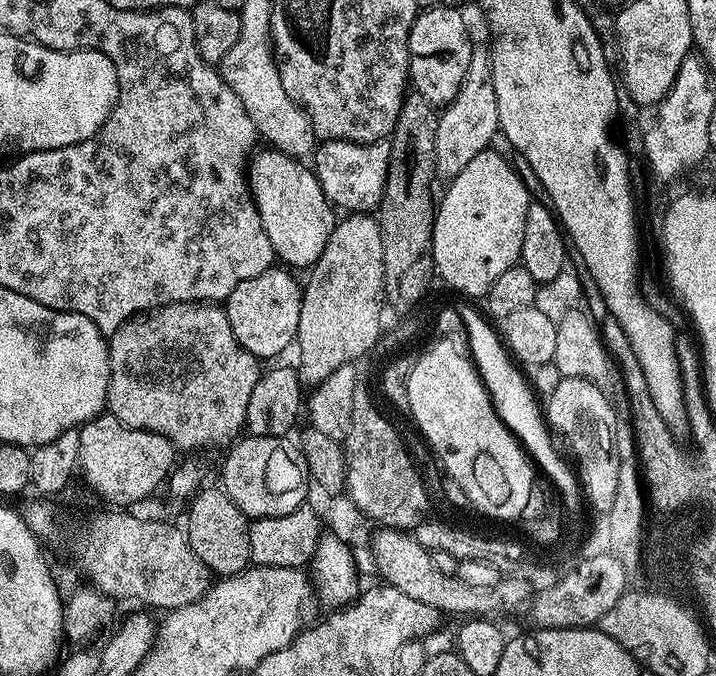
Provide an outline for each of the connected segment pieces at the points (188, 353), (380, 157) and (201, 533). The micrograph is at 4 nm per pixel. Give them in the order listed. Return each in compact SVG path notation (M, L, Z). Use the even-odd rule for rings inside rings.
M201 302L199 304L168 304L161 306L147 314L137 315L135 318L124 321L118 331L111 333L108 345L108 402L107 411L118 422L122 422L127 428L146 430L154 434L162 434L173 448L184 454L196 454L199 448L208 448L211 444L224 444L228 446L241 435L246 418L246 402L250 402L250 390L258 382L262 371L262 364L255 356L245 350L234 338L228 322L228 313L223 307L212 302Z
M390 139L375 140L369 144L355 144L349 140L326 140L317 147L314 153L314 171L328 203L337 209L345 208L348 214L364 214L375 209L384 197L384 183L390 166Z
M201 487L191 497L192 505L188 508L188 544L208 567L208 571L217 577L237 576L250 564L249 517L245 516L231 498L219 487Z

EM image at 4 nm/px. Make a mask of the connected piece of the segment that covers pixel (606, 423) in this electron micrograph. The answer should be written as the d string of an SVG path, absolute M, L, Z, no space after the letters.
M566 376L561 377L545 402L547 402L544 404L545 421L558 436L560 434L566 440L569 450L576 458L575 465L589 507L591 509L593 507L600 514L608 513L615 502L621 477L619 465L614 457L617 418L609 400L593 383Z

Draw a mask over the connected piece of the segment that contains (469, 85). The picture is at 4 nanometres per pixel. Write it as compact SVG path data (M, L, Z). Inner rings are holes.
M473 51L470 66L466 70L466 78L462 78L462 88L456 97L443 105L439 113L440 121L436 131L434 150L436 151L436 176L445 180L453 180L479 152L485 151L488 144L500 132L498 122L498 102L494 98L494 82L492 81L492 62L487 51Z

